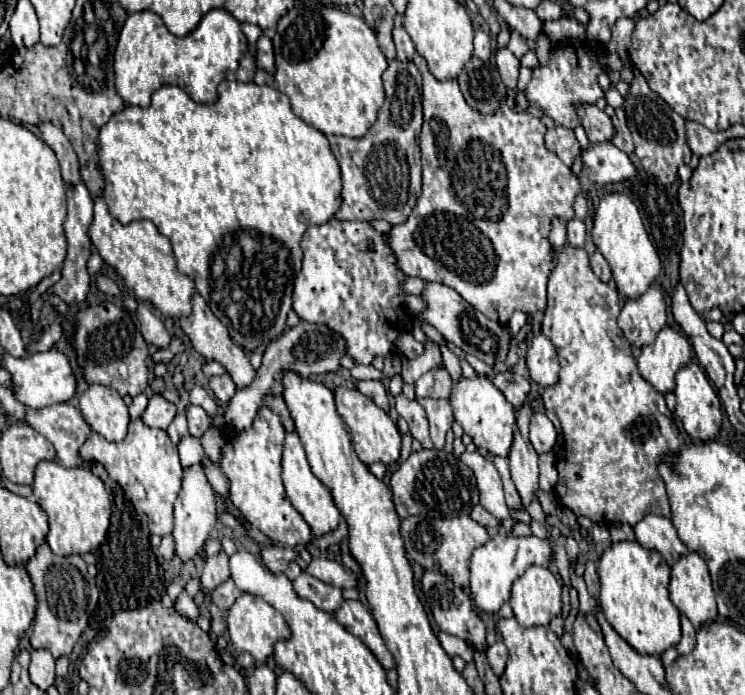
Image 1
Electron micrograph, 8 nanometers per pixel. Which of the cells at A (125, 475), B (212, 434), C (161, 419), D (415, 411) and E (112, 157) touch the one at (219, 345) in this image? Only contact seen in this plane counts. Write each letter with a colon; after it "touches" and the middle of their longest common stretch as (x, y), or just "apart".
A: apart
B: apart
C: apart
D: apart
E: touches (222, 323)

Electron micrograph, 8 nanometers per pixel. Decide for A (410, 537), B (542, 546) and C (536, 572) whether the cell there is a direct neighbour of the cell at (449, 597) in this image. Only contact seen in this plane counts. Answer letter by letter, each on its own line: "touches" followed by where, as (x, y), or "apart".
A: touches (441, 573)
B: touches (473, 604)
C: apart

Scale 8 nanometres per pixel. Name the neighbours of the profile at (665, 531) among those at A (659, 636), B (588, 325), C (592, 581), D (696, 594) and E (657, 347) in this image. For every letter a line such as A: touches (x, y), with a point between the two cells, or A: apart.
A: touches (656, 551)
B: touches (652, 513)
C: apart
D: touches (680, 558)
E: apart

